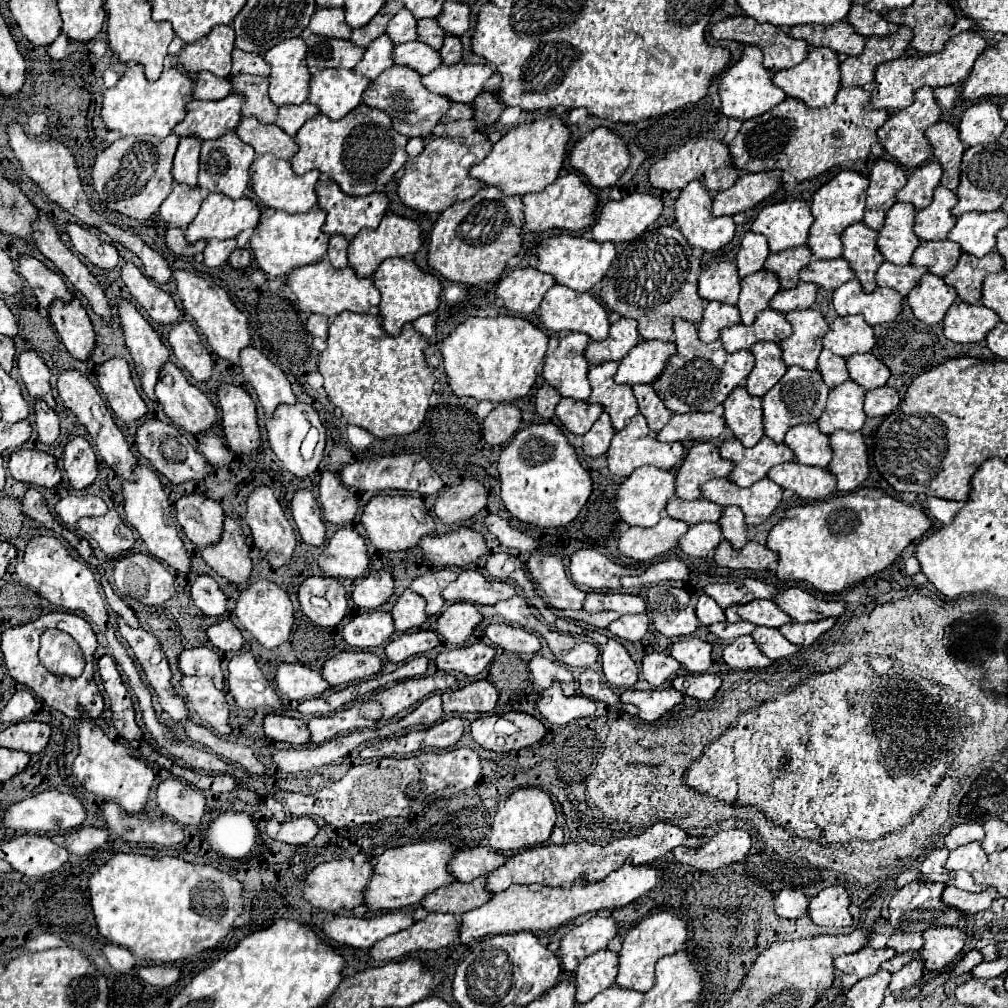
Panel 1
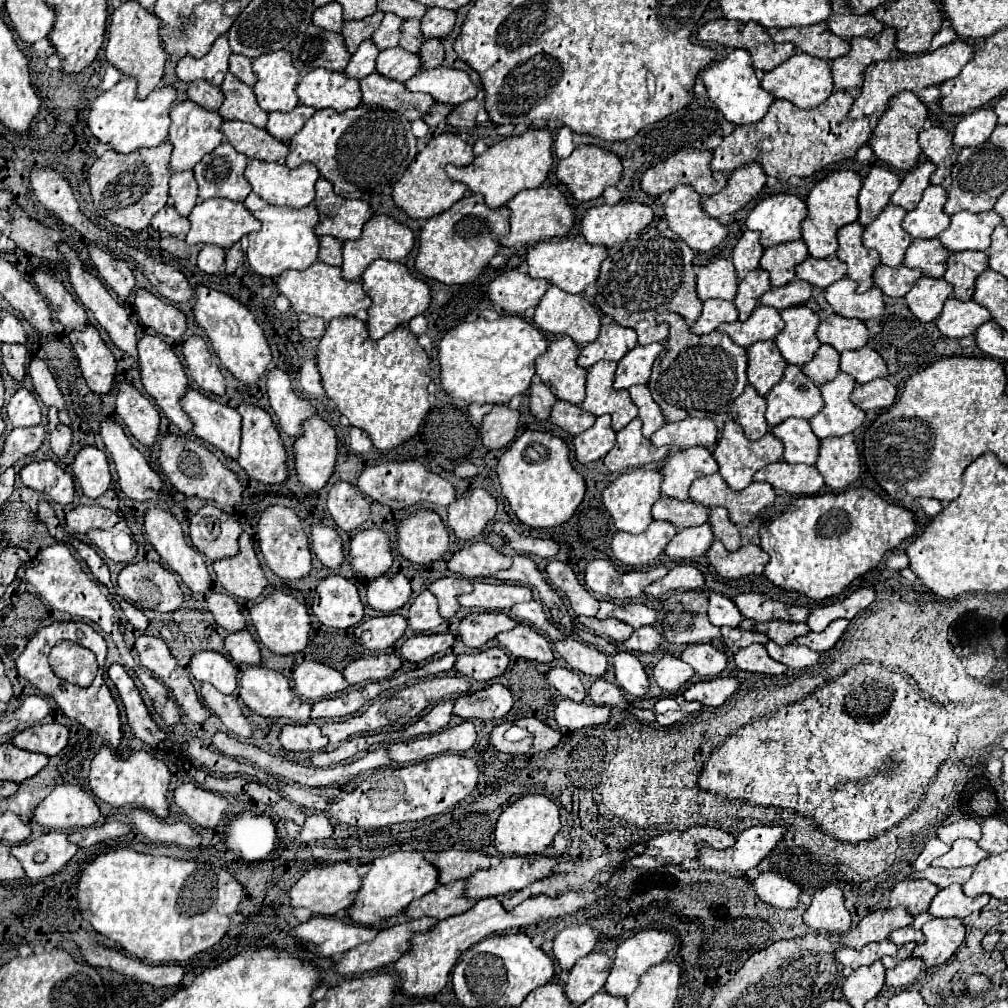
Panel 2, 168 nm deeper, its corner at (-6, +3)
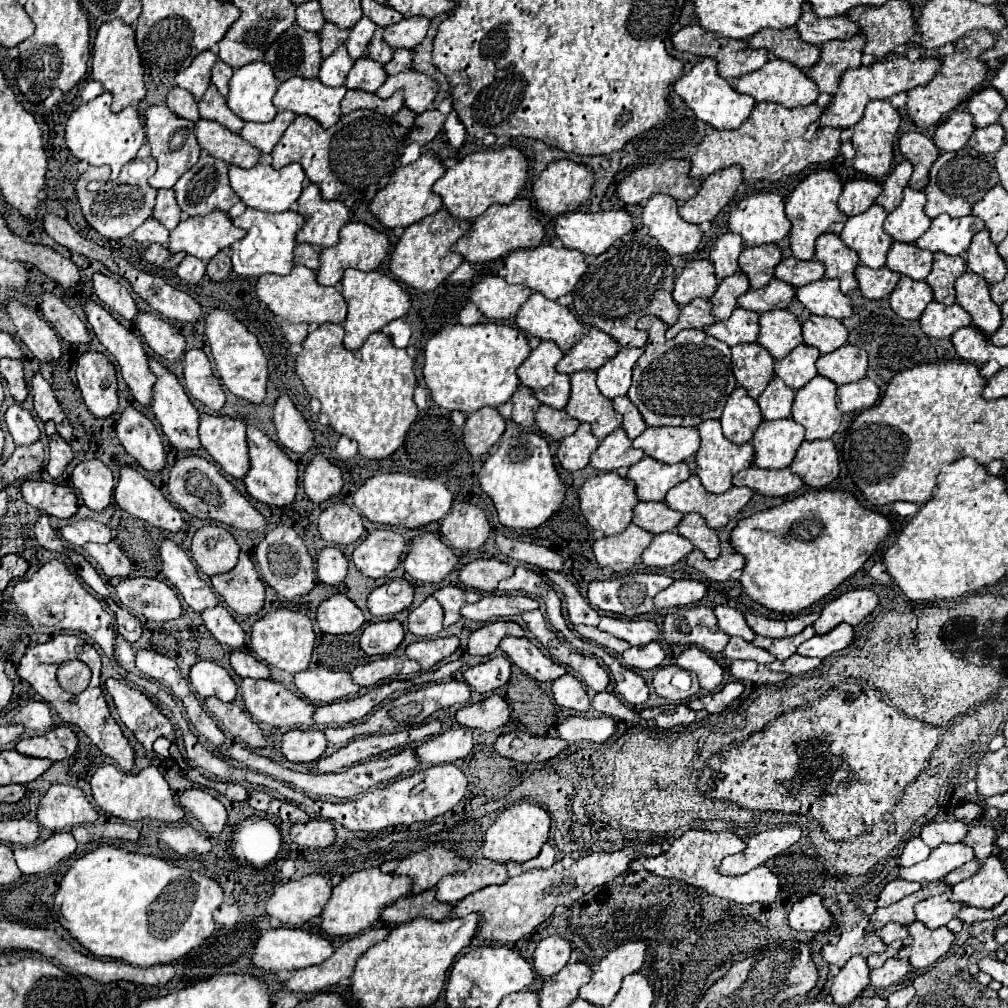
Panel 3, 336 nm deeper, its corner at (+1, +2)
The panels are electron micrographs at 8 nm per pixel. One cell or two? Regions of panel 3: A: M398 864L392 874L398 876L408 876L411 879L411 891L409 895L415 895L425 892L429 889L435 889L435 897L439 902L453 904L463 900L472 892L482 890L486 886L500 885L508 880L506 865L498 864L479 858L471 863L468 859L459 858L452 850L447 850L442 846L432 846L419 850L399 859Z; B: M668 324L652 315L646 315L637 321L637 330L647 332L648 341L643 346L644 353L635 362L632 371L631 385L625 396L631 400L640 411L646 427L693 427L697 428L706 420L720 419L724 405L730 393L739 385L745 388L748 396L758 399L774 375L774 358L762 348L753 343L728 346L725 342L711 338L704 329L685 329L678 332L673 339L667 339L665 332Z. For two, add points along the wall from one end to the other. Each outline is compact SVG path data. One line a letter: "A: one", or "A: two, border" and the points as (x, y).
A: two, border (471, 863), (464, 871), (445, 875), (435, 885), (435, 888)
B: two, border (731, 347), (730, 366), (737, 384)

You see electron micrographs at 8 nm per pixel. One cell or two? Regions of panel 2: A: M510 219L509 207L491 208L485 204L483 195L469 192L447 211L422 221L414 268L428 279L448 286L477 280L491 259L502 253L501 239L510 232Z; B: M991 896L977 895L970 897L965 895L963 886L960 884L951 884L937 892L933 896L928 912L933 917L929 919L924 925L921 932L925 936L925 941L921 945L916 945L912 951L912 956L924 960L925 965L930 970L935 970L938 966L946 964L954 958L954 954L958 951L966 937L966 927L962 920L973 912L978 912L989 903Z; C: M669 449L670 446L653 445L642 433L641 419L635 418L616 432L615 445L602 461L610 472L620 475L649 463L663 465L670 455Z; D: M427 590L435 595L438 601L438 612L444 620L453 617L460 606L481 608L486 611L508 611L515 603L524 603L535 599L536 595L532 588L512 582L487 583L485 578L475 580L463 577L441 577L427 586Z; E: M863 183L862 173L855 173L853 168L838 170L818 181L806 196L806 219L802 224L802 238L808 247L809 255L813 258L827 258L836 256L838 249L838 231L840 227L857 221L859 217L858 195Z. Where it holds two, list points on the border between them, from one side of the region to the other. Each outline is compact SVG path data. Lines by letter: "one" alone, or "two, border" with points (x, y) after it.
A: one
B: two, border (933, 918), (955, 917), (962, 919)
C: one
D: two, border (472, 580), (472, 589), (456, 597), (460, 605)
E: one

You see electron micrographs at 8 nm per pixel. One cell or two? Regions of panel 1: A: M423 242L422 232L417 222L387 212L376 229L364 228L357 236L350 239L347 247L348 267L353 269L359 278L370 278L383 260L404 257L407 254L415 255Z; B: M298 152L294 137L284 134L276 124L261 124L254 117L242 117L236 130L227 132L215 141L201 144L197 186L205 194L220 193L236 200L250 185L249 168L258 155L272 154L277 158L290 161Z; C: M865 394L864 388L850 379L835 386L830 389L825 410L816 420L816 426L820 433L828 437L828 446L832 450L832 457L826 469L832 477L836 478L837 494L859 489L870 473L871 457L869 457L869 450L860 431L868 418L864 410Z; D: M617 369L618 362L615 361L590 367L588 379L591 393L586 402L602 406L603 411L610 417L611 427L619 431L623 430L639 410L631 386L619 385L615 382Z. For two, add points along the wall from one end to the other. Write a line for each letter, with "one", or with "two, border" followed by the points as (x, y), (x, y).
A: one
B: two, border (235, 131), (234, 133), (242, 141), (249, 144), (257, 155)
C: two, border (859, 431), (839, 429), (835, 430), (828, 437)
D: one

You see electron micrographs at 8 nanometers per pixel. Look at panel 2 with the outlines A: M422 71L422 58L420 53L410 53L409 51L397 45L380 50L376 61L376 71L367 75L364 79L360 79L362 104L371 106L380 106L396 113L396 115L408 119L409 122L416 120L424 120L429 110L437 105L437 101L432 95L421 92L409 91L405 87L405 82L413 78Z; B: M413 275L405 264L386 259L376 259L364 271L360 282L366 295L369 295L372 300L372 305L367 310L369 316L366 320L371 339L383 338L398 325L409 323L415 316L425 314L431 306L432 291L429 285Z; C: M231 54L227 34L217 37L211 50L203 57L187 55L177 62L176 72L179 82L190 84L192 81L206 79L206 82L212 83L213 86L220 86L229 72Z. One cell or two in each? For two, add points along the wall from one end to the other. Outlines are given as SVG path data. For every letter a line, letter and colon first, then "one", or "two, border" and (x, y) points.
A: two, border (376, 70), (387, 77), (404, 82)
B: one
C: one

